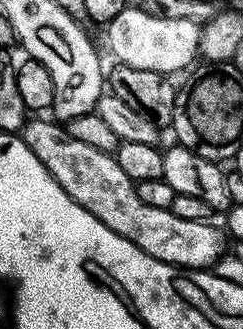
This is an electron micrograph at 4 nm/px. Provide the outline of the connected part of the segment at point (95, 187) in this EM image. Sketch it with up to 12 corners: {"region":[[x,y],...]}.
{"region":[[26,120],[35,159],[79,207],[147,255],[208,270],[227,237],[147,207],[116,156]]}

